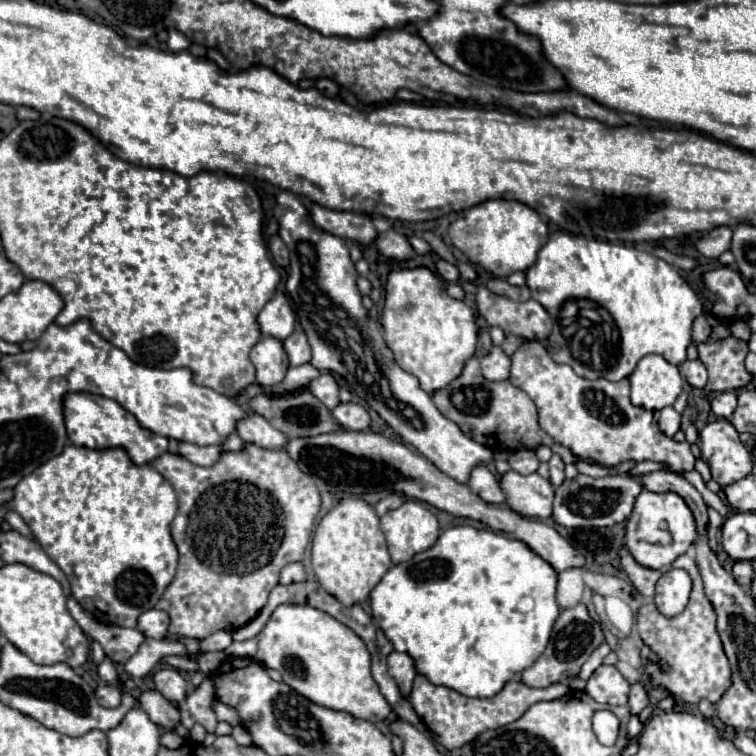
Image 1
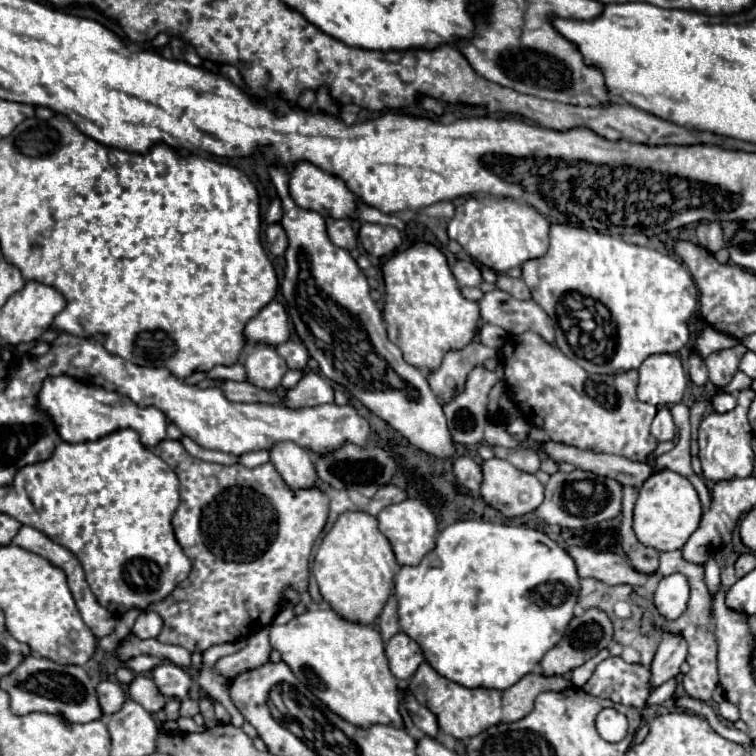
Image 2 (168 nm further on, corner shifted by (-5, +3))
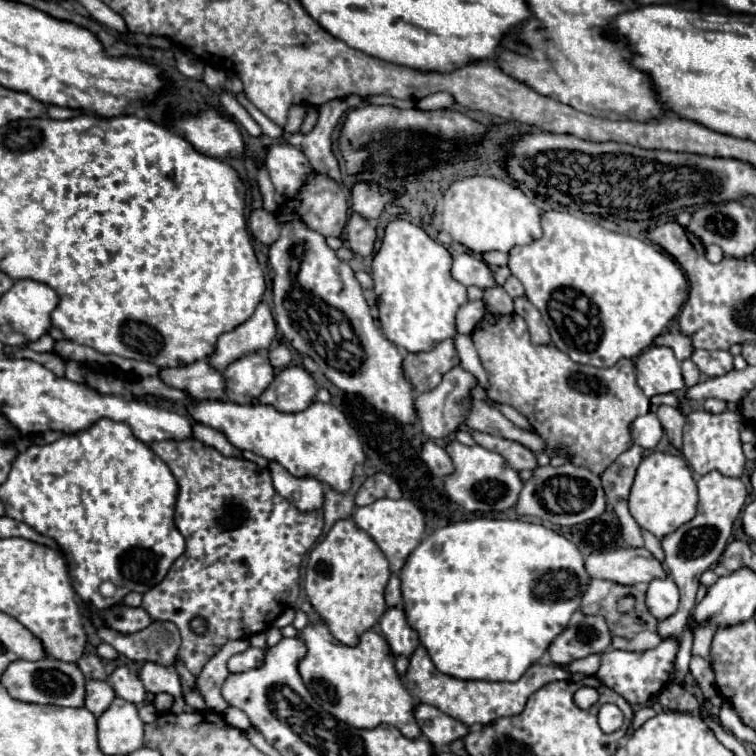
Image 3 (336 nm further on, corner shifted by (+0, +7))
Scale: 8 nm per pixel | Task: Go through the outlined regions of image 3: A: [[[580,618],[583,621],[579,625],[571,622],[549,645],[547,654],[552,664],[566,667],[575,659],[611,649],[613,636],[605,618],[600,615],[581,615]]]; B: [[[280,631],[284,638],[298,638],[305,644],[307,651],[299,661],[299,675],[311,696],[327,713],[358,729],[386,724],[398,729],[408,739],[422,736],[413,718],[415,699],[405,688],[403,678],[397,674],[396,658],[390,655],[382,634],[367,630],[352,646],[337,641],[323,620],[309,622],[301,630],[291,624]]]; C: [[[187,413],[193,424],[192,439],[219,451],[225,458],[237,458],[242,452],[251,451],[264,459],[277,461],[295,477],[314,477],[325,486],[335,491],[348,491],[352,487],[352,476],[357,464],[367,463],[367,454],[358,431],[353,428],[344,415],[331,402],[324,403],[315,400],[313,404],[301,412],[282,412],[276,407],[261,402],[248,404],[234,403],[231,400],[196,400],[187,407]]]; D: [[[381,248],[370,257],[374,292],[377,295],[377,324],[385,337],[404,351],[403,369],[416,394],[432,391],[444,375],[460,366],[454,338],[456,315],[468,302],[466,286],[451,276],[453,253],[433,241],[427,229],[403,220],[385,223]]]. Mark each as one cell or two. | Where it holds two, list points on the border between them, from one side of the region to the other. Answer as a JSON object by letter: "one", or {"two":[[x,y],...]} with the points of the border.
{"A":"one","B":"one","C":{"two":[[193,423],[202,423],[218,430],[241,452]]},"D":{"two":[[453,338],[445,338],[427,351],[404,352]]}}

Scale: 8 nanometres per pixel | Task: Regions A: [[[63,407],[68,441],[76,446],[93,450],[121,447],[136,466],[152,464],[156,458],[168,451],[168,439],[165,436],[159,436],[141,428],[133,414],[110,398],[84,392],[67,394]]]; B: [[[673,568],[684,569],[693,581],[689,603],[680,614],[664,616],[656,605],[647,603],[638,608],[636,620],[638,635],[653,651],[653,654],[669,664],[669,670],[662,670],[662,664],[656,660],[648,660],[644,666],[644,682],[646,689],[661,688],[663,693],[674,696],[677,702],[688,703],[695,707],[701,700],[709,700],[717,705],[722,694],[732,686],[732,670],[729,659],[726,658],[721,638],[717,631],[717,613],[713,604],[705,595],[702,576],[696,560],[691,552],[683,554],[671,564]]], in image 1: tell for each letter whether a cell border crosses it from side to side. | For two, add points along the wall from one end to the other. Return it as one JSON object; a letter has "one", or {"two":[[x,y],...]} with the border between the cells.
{"A":"one","B":"one"}

